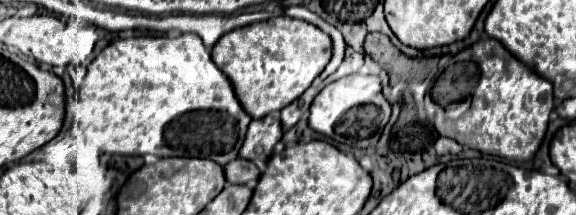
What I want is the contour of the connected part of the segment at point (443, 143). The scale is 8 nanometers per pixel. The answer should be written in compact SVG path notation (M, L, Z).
M439 134L435 142L433 142L433 146L439 156L446 154L457 155L463 150L463 144L459 144L459 142L453 140L453 138L441 136L441 134Z

